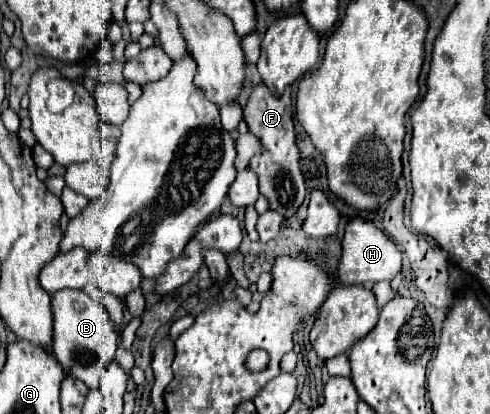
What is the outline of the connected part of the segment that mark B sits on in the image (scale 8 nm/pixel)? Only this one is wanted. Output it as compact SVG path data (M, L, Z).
M62 290L52 296L52 314L54 314L52 354L62 364L68 376L82 380L88 388L98 388L104 368L100 356L114 356L118 346L118 334L106 308L94 302L84 290Z

